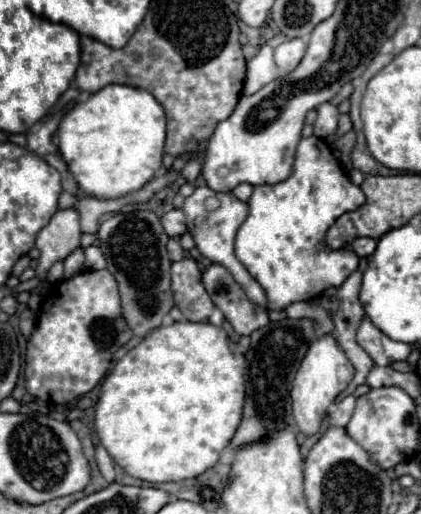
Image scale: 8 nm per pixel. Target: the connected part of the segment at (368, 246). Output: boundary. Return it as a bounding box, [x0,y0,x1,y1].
[351,237,377,257]

